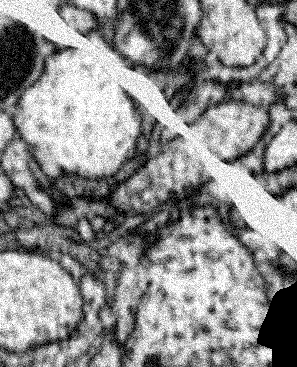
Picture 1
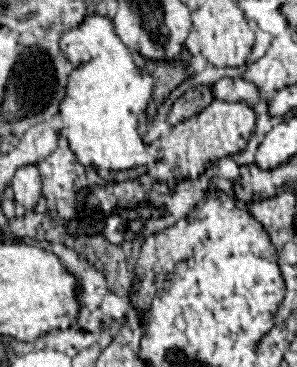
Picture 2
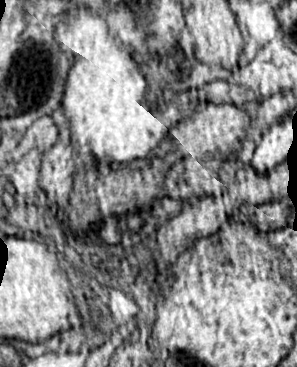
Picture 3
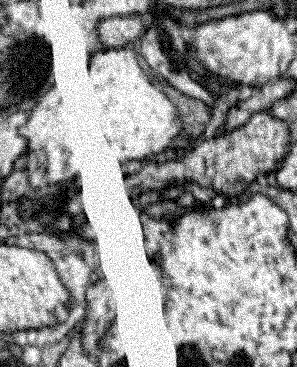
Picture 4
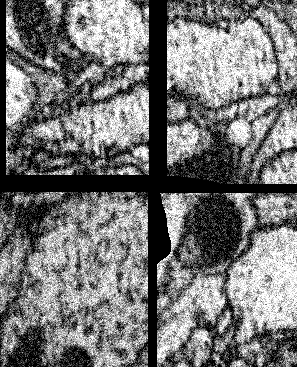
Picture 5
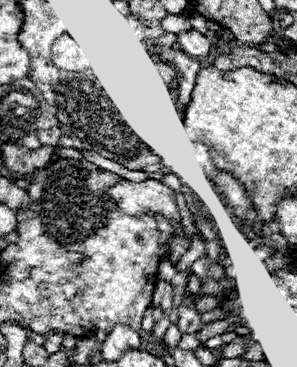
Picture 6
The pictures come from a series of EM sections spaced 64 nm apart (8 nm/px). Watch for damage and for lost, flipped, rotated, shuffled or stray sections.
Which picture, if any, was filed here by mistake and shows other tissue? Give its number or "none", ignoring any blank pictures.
6

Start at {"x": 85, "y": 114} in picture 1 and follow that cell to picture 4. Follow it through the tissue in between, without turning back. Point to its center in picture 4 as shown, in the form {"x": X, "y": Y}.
{"x": 120, "y": 113}

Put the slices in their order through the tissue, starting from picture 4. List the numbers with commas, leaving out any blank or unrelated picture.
4, 5, 1, 2, 3

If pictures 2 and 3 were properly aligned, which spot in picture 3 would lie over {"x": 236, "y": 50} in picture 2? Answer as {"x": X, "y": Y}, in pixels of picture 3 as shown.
{"x": 228, "y": 53}

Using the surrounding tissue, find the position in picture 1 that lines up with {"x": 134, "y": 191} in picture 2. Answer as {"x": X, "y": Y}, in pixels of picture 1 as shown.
{"x": 102, "y": 196}

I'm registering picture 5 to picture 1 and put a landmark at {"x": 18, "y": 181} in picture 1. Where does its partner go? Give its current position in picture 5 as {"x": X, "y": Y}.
{"x": 217, "y": 340}

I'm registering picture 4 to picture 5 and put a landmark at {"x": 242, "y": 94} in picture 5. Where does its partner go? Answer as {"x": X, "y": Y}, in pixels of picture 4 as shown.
{"x": 30, "y": 319}

